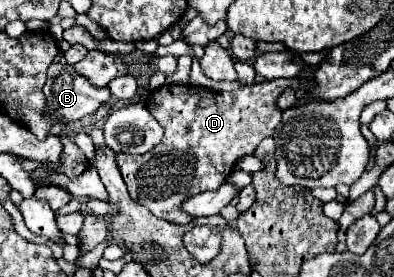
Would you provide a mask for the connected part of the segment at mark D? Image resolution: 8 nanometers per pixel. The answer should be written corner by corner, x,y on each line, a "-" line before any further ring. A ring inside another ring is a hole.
313,77
307,81
275,79
227,93
171,83
151,91
145,107
161,123
165,135
161,143
145,155
117,155
117,165
131,199
147,207
159,219
177,225
191,223
193,219
181,211
181,203
189,195
217,189
231,175
241,157
253,155
257,145
265,137
273,135
277,123
281,121
281,111
275,107
275,101
287,87
311,93
315,81

